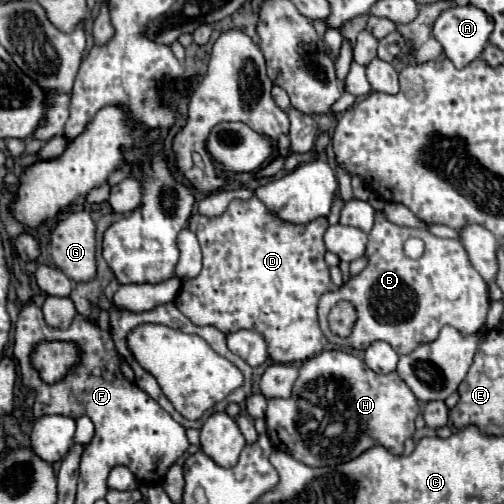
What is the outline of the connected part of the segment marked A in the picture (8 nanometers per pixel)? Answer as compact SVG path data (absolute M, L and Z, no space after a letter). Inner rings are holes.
M472 4L454 6L438 16L438 20L434 24L434 38L442 44L444 54L454 62L454 66L464 68L482 54L482 50L488 44L488 36L492 34L492 28L494 28L492 18L484 10L480 10Z

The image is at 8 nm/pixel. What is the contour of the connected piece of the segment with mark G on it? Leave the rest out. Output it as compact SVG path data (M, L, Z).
M86 210L72 212L52 232L50 256L58 270L62 270L74 282L90 282L96 276L96 224Z

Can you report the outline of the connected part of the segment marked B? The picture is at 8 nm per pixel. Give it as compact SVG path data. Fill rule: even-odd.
M382 212L376 214L374 228L368 236L368 266L344 282L336 292L320 296L318 322L330 344L340 348L366 350L374 340L388 342L398 354L408 354L424 342L432 342L440 328L450 324L464 334L482 330L490 308L488 288L484 278L470 266L468 256L458 240L438 238L426 228L404 228L388 222ZM410 236L418 236L426 244L426 252L420 260L404 256L404 242ZM338 300L348 300L358 310L358 322L352 334L344 340L334 340L328 328L326 316Z

